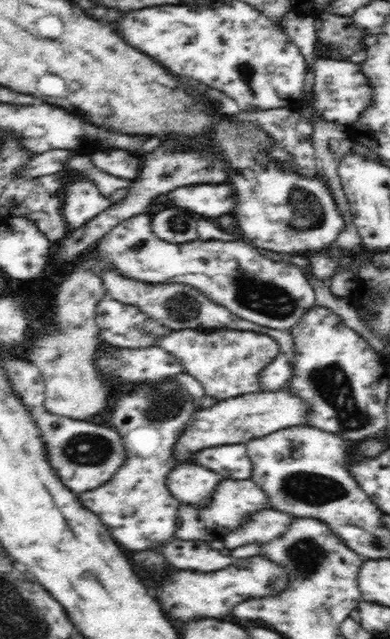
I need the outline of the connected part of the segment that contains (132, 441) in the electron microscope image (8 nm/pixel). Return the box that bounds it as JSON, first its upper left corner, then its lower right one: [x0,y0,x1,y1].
[78,377,238,573]

